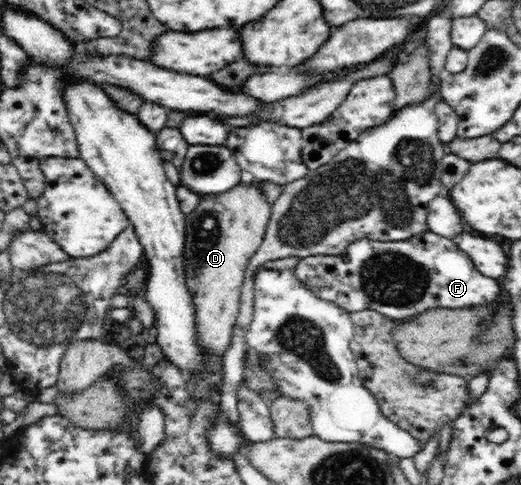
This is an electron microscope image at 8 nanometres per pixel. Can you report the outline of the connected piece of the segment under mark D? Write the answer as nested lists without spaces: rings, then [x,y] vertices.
[[[256,180],[250,183],[234,185],[228,190],[214,196],[203,196],[194,212],[186,215],[184,256],[188,256],[188,288],[196,292],[196,308],[200,308],[200,336],[208,344],[208,352],[224,358],[234,337],[235,325],[241,306],[242,288],[245,272],[251,256],[260,248],[263,234],[267,227],[272,205],[268,203],[262,187]]]

